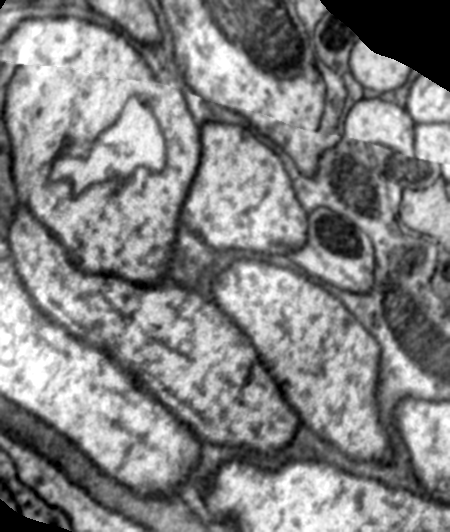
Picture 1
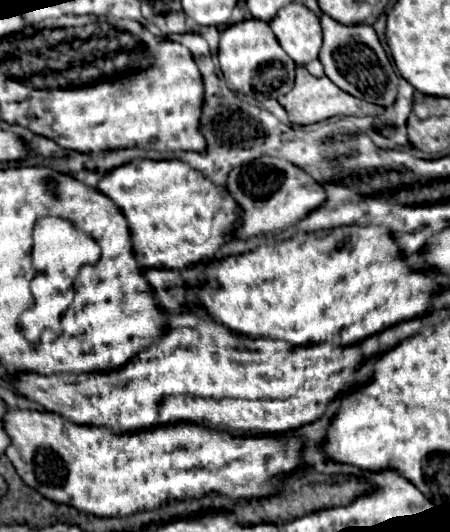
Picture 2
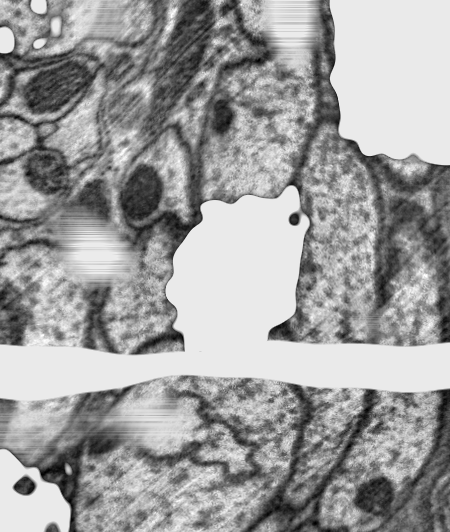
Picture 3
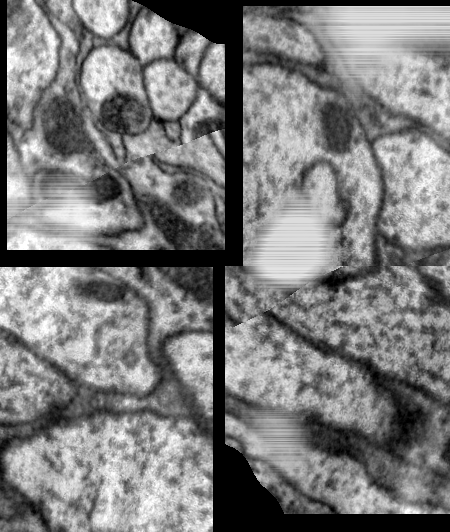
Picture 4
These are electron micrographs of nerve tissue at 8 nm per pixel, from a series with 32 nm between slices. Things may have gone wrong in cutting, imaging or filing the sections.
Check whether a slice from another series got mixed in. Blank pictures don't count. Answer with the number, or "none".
none

